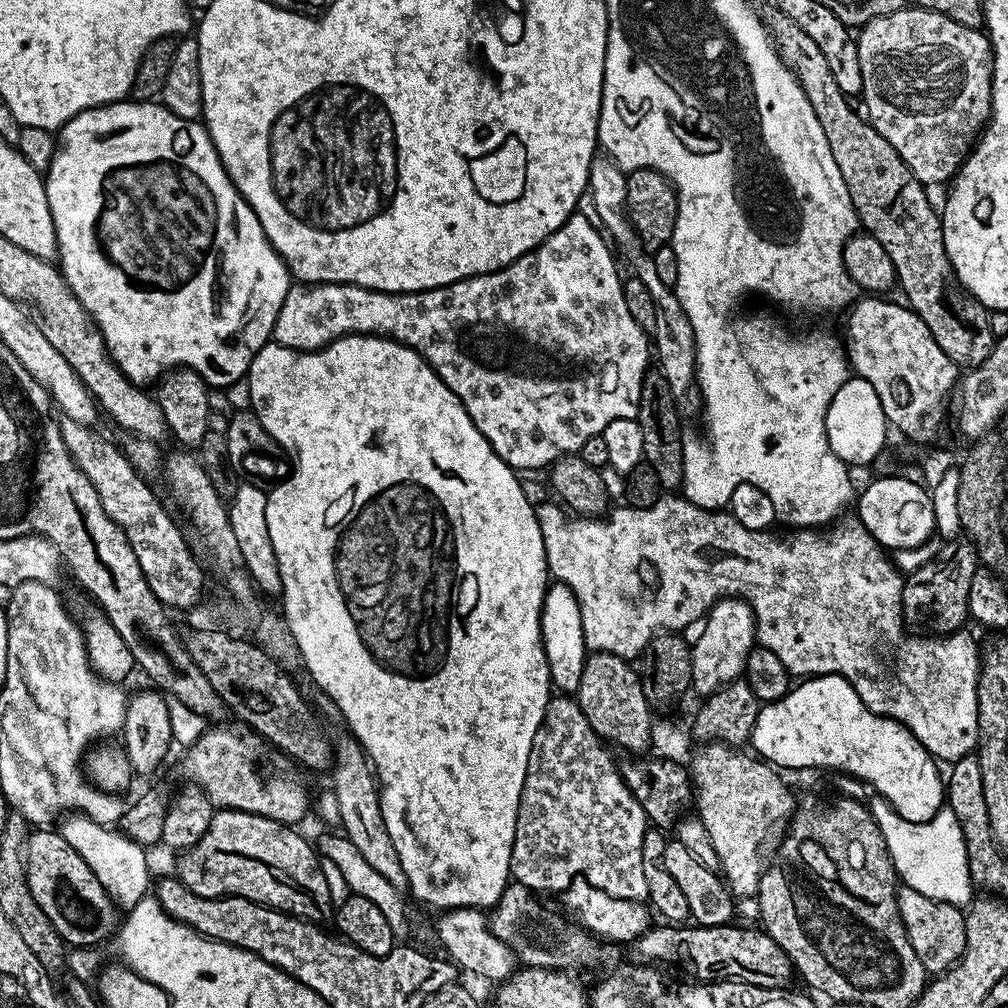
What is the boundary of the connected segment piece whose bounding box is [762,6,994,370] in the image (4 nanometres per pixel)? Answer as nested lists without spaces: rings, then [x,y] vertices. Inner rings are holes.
[[[769,7],[768,13],[762,16],[764,27],[768,29],[768,37],[772,40],[777,54],[782,58],[784,65],[796,75],[796,81],[802,86],[810,106],[814,106],[814,114],[818,114],[818,122],[822,122],[822,130],[826,134],[826,142],[830,142],[830,154],[834,154],[834,162],[838,162],[838,170],[842,170],[842,178],[846,182],[846,190],[850,190],[852,205],[856,211],[859,227],[867,235],[872,236],[886,250],[890,262],[896,271],[898,288],[904,291],[903,299],[907,307],[926,322],[930,334],[934,334],[934,342],[942,346],[942,354],[950,358],[961,369],[967,370],[982,363],[990,354],[994,337],[991,334],[989,309],[978,303],[969,296],[959,284],[956,276],[952,273],[952,263],[946,254],[946,242],[944,241],[944,226],[939,211],[932,209],[928,201],[925,185],[915,176],[902,162],[898,150],[874,130],[871,123],[863,115],[860,116],[851,108],[849,97],[838,90],[838,82],[834,82],[834,74],[830,74],[830,66],[826,58],[818,50],[818,46],[802,31],[802,26],[786,14],[782,14],[775,8]]]

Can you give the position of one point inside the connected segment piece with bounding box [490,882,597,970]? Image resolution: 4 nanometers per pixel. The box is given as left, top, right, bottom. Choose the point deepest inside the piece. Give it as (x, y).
(539, 939)

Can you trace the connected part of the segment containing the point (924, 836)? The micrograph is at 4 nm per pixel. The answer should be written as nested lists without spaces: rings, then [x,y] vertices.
[[[871,797],[868,809],[880,828],[882,838],[888,847],[888,857],[896,868],[896,875],[903,887],[918,890],[926,898],[957,906],[971,905],[974,899],[972,875],[966,858],[966,842],[962,838],[962,826],[958,826],[957,815],[947,806],[940,809],[934,818],[921,824],[906,822],[886,801]]]

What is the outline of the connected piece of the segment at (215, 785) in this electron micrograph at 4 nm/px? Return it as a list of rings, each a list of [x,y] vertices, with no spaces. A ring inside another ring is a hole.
[[[208,726],[205,727],[204,733],[198,737],[194,743],[187,745],[186,751],[188,752],[184,756],[184,776],[193,785],[203,788],[204,793],[208,795],[209,800],[217,809],[233,808],[234,810],[242,810],[243,812],[249,812],[250,814],[258,814],[259,816],[265,816],[271,820],[278,821],[279,824],[285,826],[299,825],[299,820],[303,818],[308,812],[308,788],[299,780],[298,777],[292,773],[293,765],[289,763],[287,759],[277,749],[273,748],[267,740],[263,740],[262,737],[256,732],[252,731],[247,726],[240,726],[236,728],[220,728],[224,726]]]

